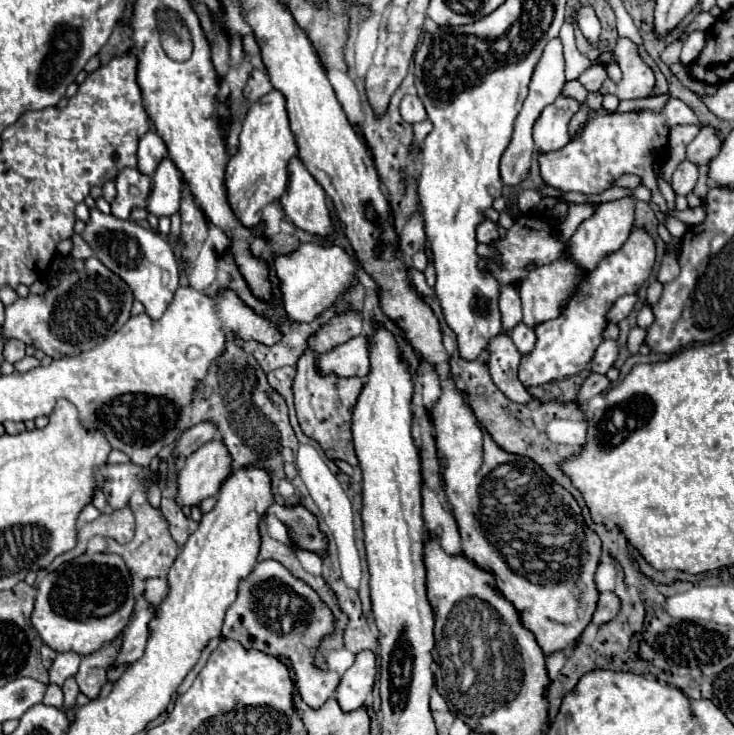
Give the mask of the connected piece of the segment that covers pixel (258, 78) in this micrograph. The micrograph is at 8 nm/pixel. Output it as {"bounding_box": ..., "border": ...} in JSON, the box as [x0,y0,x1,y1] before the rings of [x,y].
{"bounding_box":[244,69,272,103],"border":[[[254,69],[252,71],[252,79],[248,79],[248,85],[244,89],[244,95],[250,103],[254,103],[258,97],[266,95],[268,91],[272,91],[272,83],[270,83],[270,77],[266,73],[266,69]]]}

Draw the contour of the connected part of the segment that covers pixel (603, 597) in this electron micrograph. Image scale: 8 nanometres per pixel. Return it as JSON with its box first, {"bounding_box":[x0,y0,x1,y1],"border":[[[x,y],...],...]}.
{"bounding_box":[594,591,620,625],"border":[[[606,591],[606,593],[600,593],[600,599],[598,599],[598,607],[596,607],[596,613],[594,613],[594,623],[602,625],[602,623],[608,623],[610,619],[614,619],[620,611],[620,599],[616,593],[612,591]]]}

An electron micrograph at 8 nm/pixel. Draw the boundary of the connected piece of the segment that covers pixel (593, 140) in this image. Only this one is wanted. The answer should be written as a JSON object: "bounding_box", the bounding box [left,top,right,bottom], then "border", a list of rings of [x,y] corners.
{"bounding_box":[540,99,698,215],"border":[[[670,99],[662,113],[610,113],[596,115],[584,129],[584,135],[572,139],[566,147],[558,151],[540,153],[540,175],[546,185],[560,191],[578,191],[584,195],[598,195],[610,187],[610,183],[622,173],[634,173],[642,177],[642,183],[652,191],[654,203],[658,209],[668,215],[664,197],[658,191],[654,173],[652,173],[652,153],[656,159],[664,159],[668,133],[674,125],[696,125],[698,119],[694,111],[680,99]]]}

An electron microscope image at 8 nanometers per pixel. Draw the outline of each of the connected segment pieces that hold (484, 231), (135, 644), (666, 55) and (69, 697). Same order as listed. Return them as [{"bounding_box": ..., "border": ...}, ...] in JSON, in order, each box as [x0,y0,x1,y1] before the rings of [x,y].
[{"bounding_box":[476,221,498,243],"border":[[[484,221],[476,229],[476,239],[478,243],[494,243],[498,241],[498,223],[494,221]]]},{"bounding_box":[116,605,156,665],"border":[[[156,605],[148,607],[148,609],[140,609],[134,619],[128,623],[128,627],[124,629],[122,637],[124,637],[124,643],[122,643],[122,651],[118,655],[118,661],[116,665],[120,663],[134,663],[142,657],[144,649],[146,649],[146,641],[148,641],[148,625],[152,621],[152,617],[156,617]]]},{"bounding_box":[661,33,688,65],"border":[[[684,33],[680,36],[679,40],[673,42],[661,53],[661,59],[664,59],[668,65],[672,65],[672,63],[682,63],[680,61],[680,54],[683,47],[684,42],[688,38],[688,35]]]},{"bounding_box":[62,677,80,709],"border":[[[68,677],[68,679],[64,681],[64,685],[62,685],[62,691],[64,691],[64,705],[62,705],[62,709],[74,707],[74,705],[76,705],[76,695],[80,693],[76,679],[74,679],[74,677]]]}]

